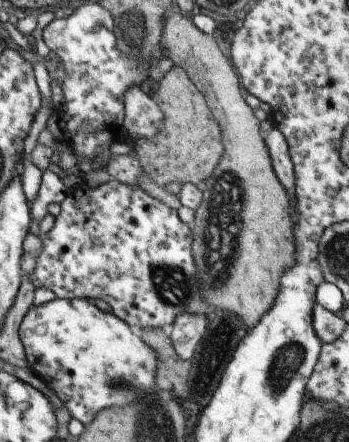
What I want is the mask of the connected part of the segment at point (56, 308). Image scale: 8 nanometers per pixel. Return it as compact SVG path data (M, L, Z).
M56 299L47 304L33 305L20 326L31 371L53 390L68 409L70 416L84 426L91 424L99 412L113 406L129 406L137 400L159 392L157 384L157 352L143 340L140 331L115 313L103 312L86 299Z

